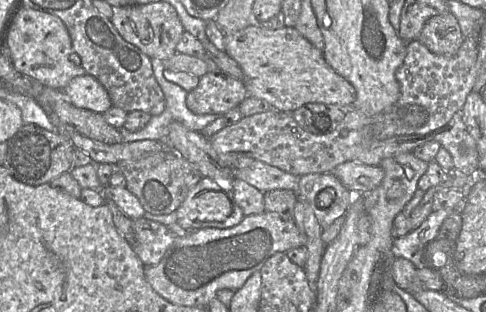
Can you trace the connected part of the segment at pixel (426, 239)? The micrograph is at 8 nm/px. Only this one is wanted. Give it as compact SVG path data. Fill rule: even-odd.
M455 209L433 211L418 228L395 238L392 245L395 257L408 259L416 268L428 266L424 259L425 249L437 238L443 221L453 212Z

